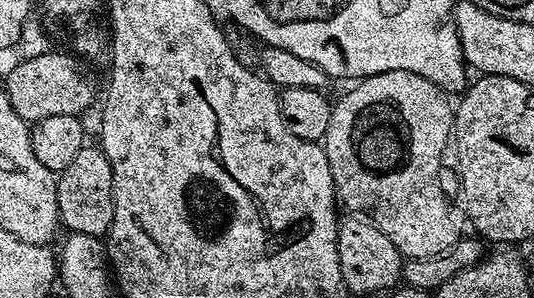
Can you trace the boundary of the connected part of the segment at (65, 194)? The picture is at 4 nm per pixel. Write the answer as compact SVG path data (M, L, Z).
M100 146L81 147L71 165L57 175L57 218L66 232L108 236L113 220L113 174Z

